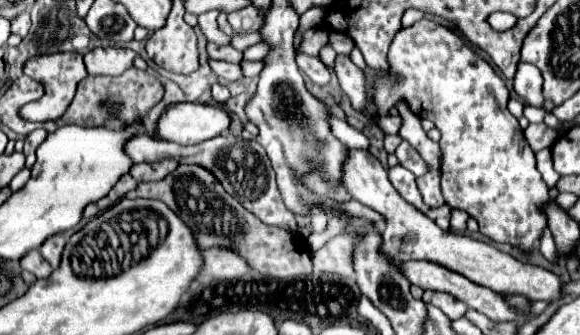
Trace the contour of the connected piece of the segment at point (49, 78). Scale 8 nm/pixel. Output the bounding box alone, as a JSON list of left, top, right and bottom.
[22,52,86,122]

